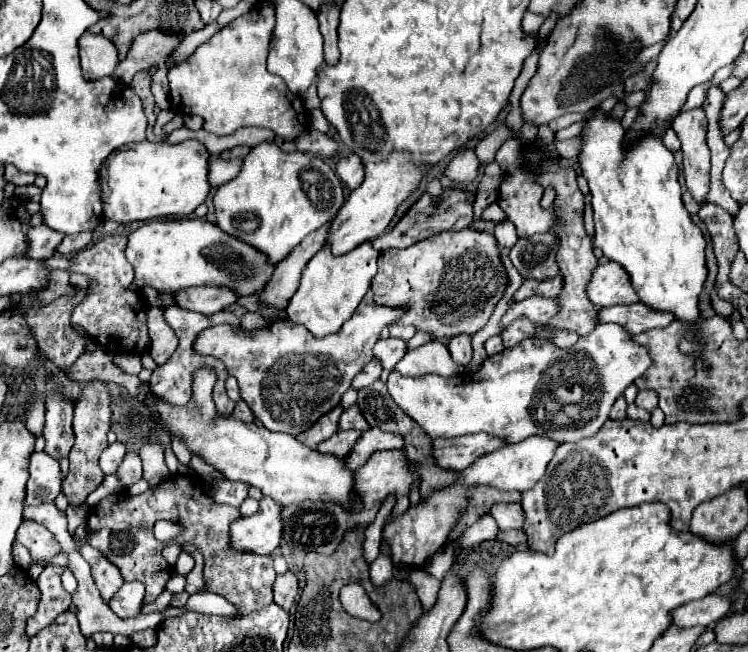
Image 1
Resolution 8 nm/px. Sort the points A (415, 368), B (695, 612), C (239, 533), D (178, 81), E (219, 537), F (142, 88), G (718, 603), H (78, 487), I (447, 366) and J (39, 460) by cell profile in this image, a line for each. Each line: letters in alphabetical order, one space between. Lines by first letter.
A I
B G
C
D
E
F
H
J

